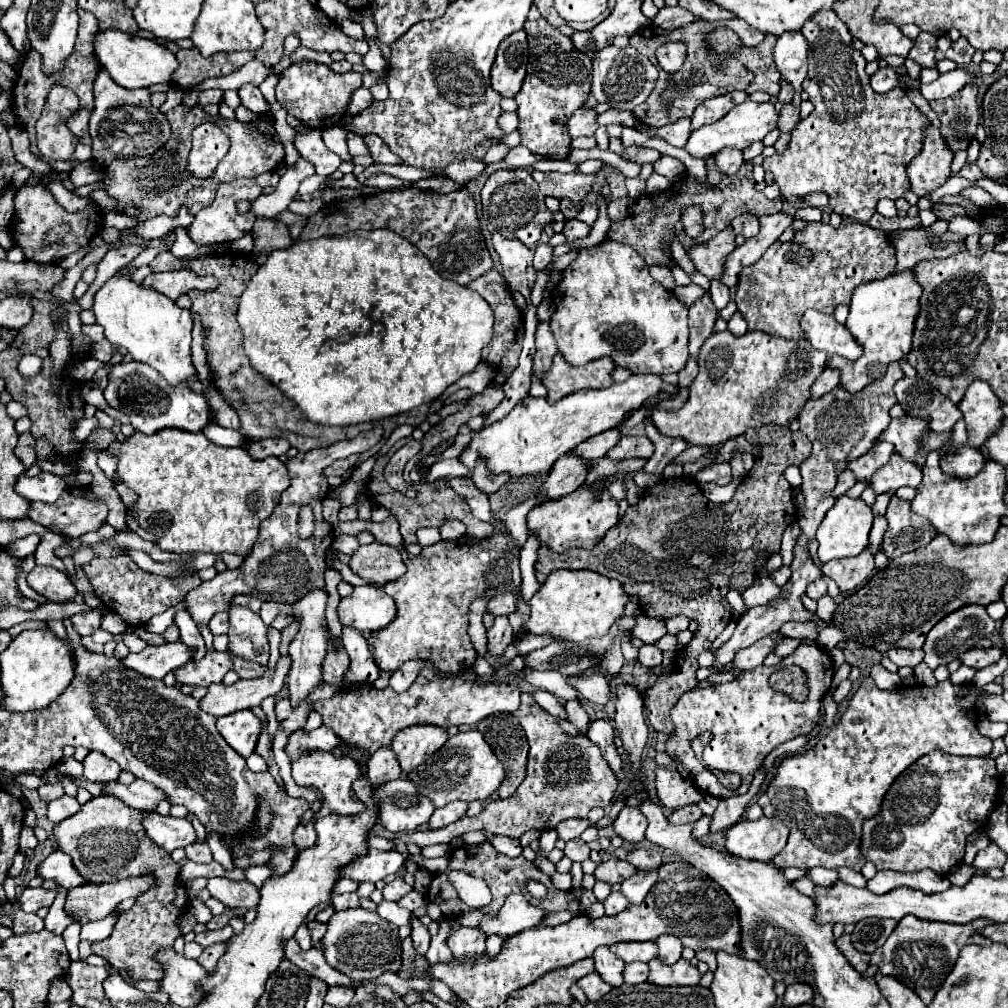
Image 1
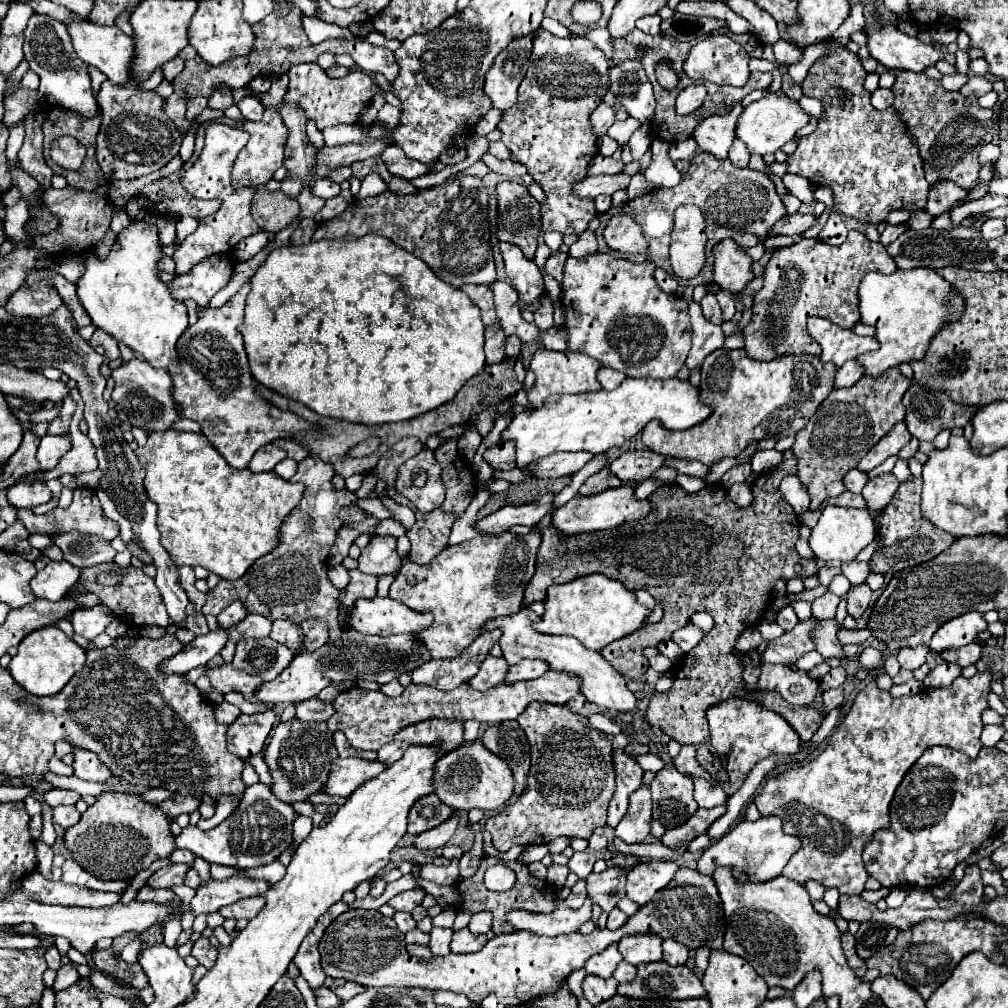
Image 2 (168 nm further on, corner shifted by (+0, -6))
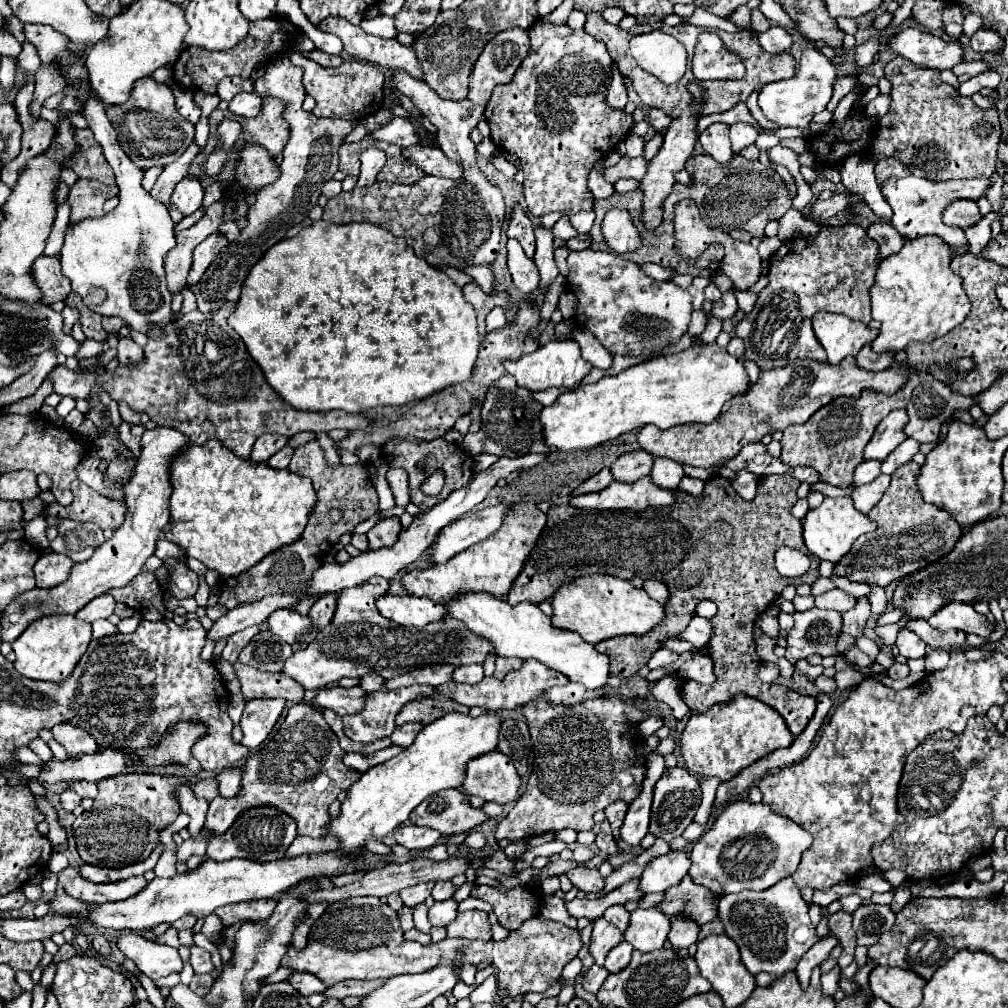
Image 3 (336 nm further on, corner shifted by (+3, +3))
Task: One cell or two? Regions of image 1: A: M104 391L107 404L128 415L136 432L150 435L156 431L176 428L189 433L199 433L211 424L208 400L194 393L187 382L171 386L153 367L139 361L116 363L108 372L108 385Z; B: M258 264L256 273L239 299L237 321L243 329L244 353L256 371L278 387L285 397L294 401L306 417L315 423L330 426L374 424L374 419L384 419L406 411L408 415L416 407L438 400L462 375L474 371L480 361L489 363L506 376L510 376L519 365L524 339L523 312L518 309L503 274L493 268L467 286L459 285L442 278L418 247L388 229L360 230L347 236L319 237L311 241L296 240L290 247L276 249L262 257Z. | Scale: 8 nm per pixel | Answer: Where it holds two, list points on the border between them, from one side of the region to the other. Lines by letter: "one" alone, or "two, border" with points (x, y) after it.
A: one
B: two, border (466, 286), (475, 290), (487, 302), (493, 315), (491, 338), (481, 351), (482, 360)

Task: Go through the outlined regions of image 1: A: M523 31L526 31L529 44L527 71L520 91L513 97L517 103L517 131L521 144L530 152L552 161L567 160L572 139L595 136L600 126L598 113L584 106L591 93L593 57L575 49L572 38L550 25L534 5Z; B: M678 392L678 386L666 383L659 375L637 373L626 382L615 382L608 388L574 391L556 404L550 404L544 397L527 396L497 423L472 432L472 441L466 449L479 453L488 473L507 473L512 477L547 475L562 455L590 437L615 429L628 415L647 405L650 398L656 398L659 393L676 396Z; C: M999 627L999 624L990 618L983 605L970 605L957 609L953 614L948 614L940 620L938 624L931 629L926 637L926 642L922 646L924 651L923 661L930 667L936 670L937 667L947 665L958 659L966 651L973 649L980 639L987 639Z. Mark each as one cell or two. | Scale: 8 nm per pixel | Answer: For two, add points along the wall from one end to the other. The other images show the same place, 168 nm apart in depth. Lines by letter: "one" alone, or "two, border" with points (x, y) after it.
A: two, border (583, 106), (566, 121), (566, 131), (572, 138)
B: one
C: one

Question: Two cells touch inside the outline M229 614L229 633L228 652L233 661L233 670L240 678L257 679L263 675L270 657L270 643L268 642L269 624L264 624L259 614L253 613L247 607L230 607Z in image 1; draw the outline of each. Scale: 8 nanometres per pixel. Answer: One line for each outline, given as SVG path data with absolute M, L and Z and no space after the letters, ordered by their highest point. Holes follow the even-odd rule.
M230 607L227 613L229 614L229 633L227 634L230 639L228 645L229 654L266 667L270 657L269 624L264 624L259 614L253 613L247 607Z
M231 655L231 659L233 661L233 670L240 678L257 679L258 676L263 675L266 668L265 666L245 661L234 655Z

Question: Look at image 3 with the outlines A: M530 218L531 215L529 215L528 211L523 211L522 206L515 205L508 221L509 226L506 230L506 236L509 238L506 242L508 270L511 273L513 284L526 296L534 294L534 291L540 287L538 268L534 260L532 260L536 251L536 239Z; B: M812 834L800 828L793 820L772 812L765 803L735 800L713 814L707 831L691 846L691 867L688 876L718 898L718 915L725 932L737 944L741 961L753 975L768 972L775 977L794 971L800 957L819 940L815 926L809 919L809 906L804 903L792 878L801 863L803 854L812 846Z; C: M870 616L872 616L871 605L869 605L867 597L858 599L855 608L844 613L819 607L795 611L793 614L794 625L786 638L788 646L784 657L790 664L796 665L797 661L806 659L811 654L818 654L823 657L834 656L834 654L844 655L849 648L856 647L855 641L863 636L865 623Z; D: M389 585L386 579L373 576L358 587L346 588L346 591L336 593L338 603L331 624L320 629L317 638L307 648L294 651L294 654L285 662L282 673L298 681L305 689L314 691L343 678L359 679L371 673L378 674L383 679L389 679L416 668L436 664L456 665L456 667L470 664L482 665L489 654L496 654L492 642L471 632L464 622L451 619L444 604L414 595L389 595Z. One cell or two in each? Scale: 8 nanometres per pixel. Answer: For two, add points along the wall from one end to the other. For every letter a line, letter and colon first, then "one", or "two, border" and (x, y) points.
A: two, border (509, 239), (513, 238), (531, 259)
B: two, border (791, 877), (780, 879), (762, 891), (744, 890), (723, 895), (718, 899)
C: two, border (843, 613), (842, 626), (835, 643), (835, 651), (837, 653)
D: two, border (387, 594), (381, 595), (375, 601), (376, 608), (395, 623), (422, 627), (447, 616)

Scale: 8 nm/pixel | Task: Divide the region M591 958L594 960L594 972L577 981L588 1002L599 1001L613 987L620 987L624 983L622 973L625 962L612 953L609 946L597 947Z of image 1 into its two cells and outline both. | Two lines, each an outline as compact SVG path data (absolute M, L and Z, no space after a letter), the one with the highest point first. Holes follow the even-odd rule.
M609 946L597 947L591 958L594 960L595 971L600 974L603 981L610 983L613 987L620 987L623 985L622 973L625 962L612 953Z
M595 970L593 973L586 975L586 977L582 977L582 979L577 981L577 984L581 987L583 993L585 993L588 1002L599 1001L613 988L610 983L603 981L600 974Z

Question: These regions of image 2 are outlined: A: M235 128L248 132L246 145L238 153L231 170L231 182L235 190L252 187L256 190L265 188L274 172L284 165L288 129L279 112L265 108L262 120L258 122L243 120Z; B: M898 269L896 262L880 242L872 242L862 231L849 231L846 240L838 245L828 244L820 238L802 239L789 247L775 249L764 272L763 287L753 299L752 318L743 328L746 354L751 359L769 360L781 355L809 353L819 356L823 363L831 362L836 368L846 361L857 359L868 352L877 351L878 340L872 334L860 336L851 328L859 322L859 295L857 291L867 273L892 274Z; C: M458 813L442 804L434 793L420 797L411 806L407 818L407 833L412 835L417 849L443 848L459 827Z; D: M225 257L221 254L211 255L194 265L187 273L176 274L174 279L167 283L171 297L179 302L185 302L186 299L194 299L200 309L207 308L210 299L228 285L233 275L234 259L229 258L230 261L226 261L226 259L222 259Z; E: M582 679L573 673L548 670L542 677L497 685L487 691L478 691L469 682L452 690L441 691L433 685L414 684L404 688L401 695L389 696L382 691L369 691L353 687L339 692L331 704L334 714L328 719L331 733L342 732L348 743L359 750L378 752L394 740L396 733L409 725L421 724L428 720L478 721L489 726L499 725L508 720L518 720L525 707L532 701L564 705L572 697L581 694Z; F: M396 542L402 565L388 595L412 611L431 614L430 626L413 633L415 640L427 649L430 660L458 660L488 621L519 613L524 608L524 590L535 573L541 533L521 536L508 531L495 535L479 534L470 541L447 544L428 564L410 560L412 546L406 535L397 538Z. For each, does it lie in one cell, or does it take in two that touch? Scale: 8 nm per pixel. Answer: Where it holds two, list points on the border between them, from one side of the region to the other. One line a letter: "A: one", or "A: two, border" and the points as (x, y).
A: one
B: two, border (850, 329), (821, 315), (810, 316), (806, 320), (806, 332), (818, 344), (819, 356)
C: two, border (453, 812), (439, 824), (423, 830), (413, 837)
D: one
E: one
F: one

